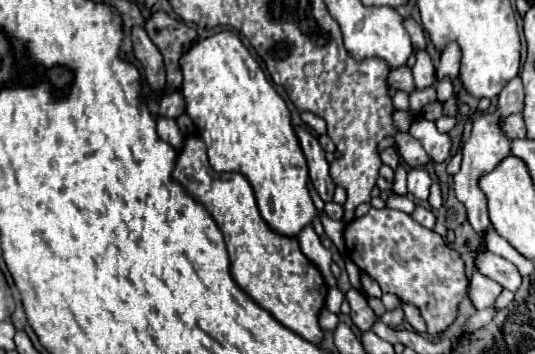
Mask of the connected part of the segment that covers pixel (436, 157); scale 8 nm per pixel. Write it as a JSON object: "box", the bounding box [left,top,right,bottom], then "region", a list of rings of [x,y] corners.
{"box":[410,116,452,162],"region":[[[416,116],[414,124],[410,126],[410,134],[424,146],[426,154],[434,162],[446,162],[450,158],[452,138],[450,138],[450,134],[438,132],[436,122],[426,120],[424,116]]]}

